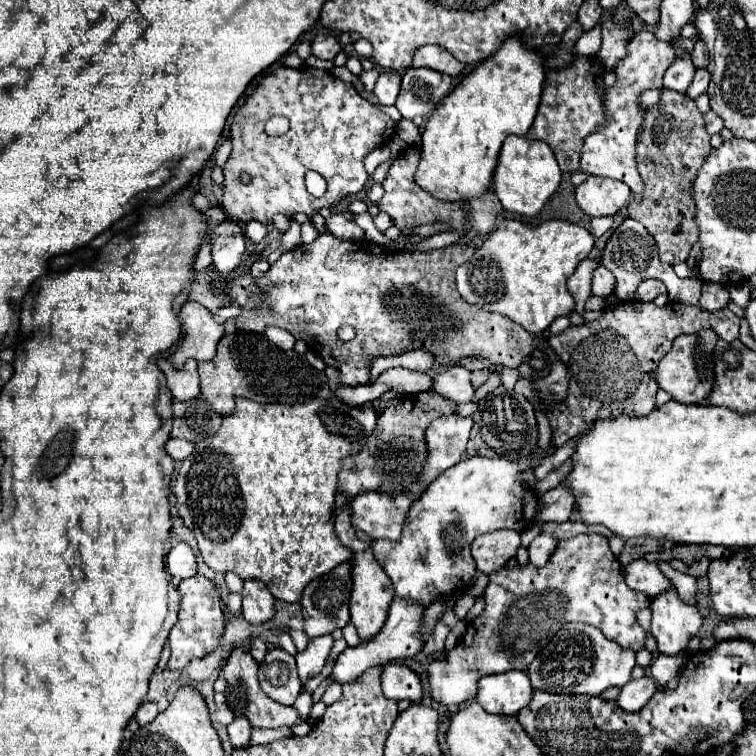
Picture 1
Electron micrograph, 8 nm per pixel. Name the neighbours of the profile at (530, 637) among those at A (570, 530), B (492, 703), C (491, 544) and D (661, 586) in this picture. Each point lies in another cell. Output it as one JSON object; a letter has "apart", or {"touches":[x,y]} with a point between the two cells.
{"A":{"touches":[585,533]},"B":{"touches":[494,674]},"C":{"touches":[497,569]},"D":{"touches":[632,588]}}

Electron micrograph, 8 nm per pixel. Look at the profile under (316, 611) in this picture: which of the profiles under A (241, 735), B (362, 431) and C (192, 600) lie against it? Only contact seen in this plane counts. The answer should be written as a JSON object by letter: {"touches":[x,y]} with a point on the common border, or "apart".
{"A":"apart","B":{"touches":[323,574]},"C":"apart"}

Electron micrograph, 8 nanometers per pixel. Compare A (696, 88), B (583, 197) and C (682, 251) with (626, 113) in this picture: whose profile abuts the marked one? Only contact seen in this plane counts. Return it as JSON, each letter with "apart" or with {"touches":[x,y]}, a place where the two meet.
{"A":"apart","B":{"touches":[616,179]},"C":{"touches":[635,154]}}

